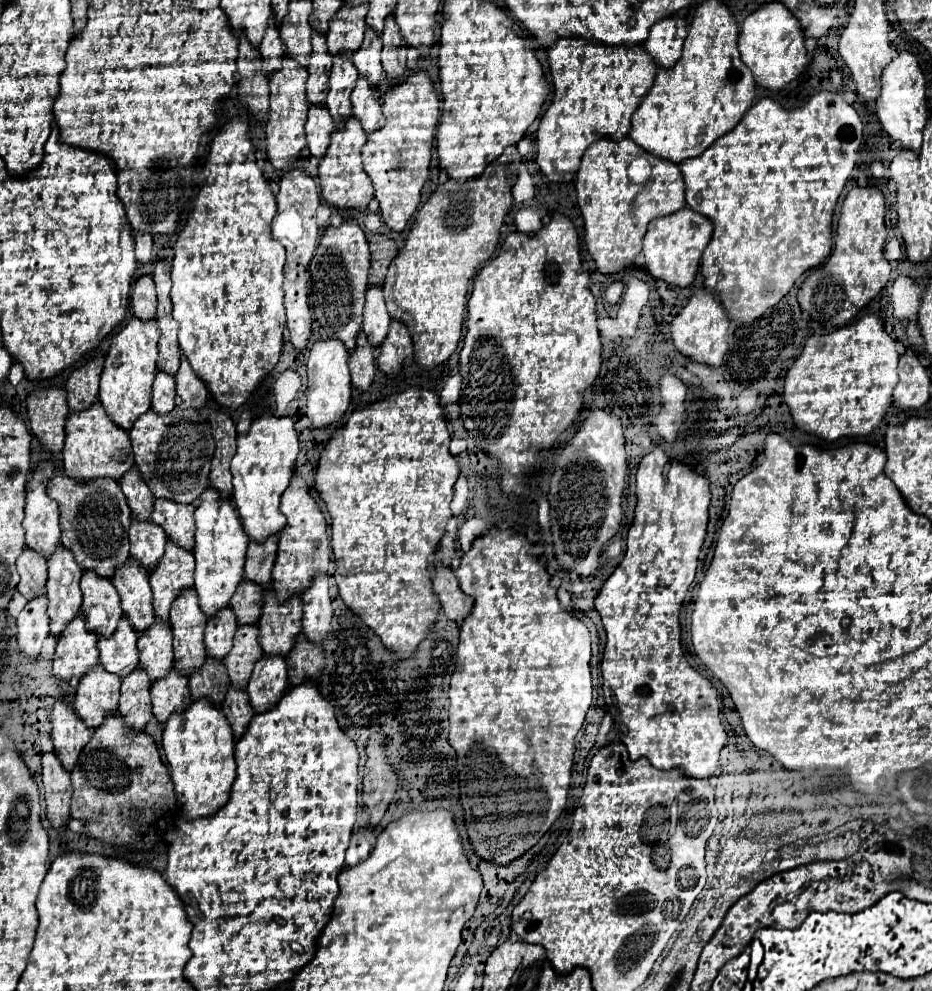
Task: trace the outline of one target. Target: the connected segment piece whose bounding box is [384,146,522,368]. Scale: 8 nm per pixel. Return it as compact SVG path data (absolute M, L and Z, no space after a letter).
M508 146L498 156L498 160L494 160L484 170L482 176L466 180L462 184L448 178L442 186L438 186L430 194L430 198L418 210L400 254L388 266L388 274L384 280L384 298L386 298L388 312L392 318L402 320L410 328L412 342L414 342L414 356L424 368L432 368L436 364L446 362L454 354L462 338L462 322L466 316L466 302L468 302L466 296L468 284L472 276L478 272L478 268L486 260L490 260L496 252L496 244L500 240L500 226L514 202L512 186L520 164L522 164L522 156L518 154L516 146Z

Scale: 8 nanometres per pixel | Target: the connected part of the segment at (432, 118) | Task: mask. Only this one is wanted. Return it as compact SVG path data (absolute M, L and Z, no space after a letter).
M416 70L406 80L392 84L382 96L384 126L368 134L368 142L362 148L364 172L374 184L374 196L380 202L380 214L384 222L402 232L420 204L420 192L428 180L434 132L440 118L440 100L434 90L434 84L426 70Z

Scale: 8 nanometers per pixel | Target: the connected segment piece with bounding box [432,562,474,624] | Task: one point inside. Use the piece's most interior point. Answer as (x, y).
(455, 604)

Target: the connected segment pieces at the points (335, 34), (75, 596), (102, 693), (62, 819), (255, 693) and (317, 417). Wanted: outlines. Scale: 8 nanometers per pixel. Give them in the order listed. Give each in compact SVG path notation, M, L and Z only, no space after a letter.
M346 2L338 8L334 18L330 20L326 34L330 54L352 54L360 48L366 30L366 10L368 2L364 2L362 6L350 6L350 2Z
M58 544L56 552L48 558L48 582L46 582L50 632L54 636L60 636L64 626L80 610L82 604L80 576L82 568L76 564L74 554L70 554L66 546Z
M102 664L94 666L86 678L80 678L74 708L78 716L88 724L88 728L96 728L102 724L104 714L118 710L120 696L120 678L102 670Z
M56 752L42 754L42 784L44 784L48 820L56 828L66 826L70 820L72 782L70 782L70 772L60 764Z
M264 654L264 658L256 662L246 686L252 708L256 712L264 712L276 704L286 690L286 682L286 658Z
M334 338L314 342L306 362L306 386L308 386L306 416L312 420L316 428L324 428L342 418L342 414L350 406L350 396L352 396L352 382L348 372L348 350L342 342Z

